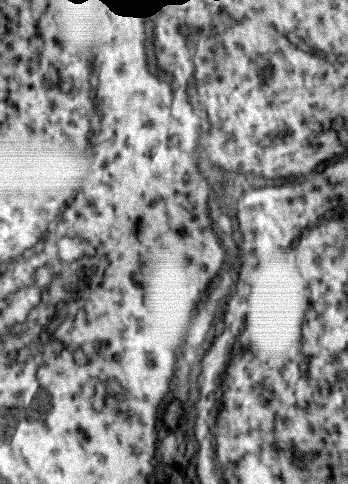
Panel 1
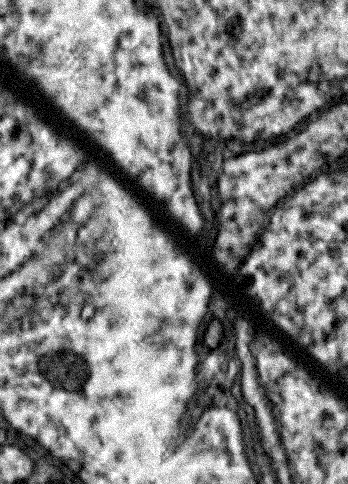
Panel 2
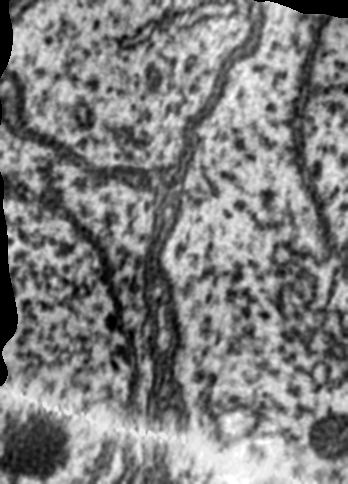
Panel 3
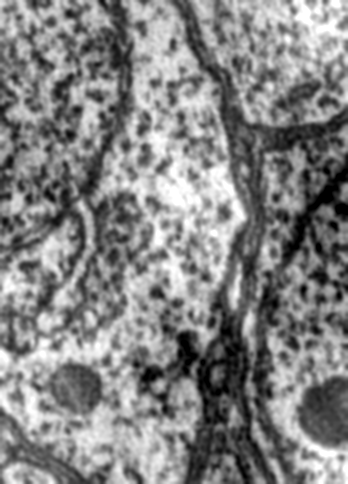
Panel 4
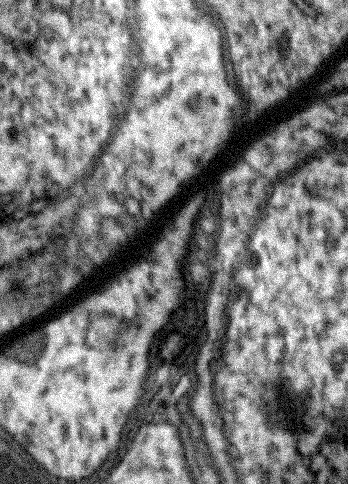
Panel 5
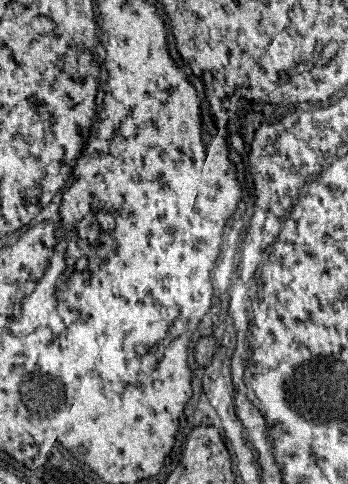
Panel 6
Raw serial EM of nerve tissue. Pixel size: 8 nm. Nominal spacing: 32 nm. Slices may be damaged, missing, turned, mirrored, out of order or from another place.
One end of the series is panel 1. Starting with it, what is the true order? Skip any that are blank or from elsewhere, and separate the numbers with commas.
1, 2, 5, 3, 4, 6

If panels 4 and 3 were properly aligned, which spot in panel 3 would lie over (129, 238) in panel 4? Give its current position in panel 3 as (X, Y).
(278, 287)

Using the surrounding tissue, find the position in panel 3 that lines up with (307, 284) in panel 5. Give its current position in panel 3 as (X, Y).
(56, 325)

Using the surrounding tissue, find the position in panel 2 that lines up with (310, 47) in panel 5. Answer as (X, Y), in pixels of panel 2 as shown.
(268, 26)

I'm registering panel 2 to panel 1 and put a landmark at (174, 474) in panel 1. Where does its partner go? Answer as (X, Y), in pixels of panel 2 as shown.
(218, 394)

